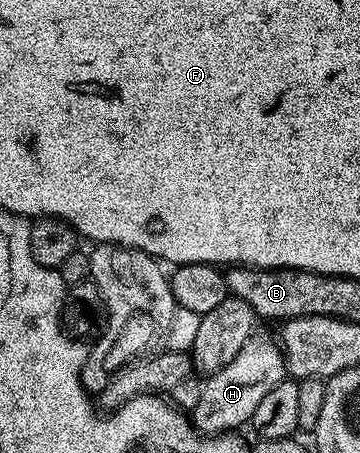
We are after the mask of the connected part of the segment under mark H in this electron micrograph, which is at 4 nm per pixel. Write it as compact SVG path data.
M254 335L225 367L204 378L199 403L191 410L191 424L201 435L229 435L240 425L248 426L255 407L263 395L280 381L286 380L285 354L278 342L269 337Z

